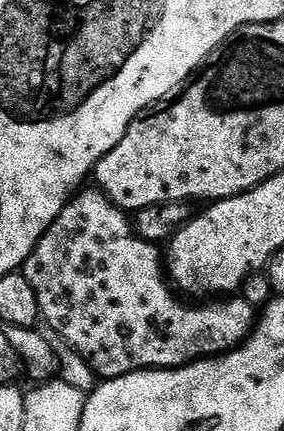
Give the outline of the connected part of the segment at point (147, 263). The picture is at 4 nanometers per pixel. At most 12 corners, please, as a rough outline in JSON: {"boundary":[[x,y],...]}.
{"boundary":[[101,189],[26,258],[41,318],[108,380],[234,350],[241,297],[189,307]]}

